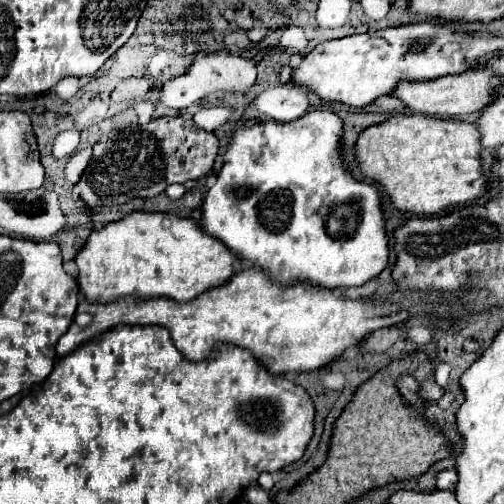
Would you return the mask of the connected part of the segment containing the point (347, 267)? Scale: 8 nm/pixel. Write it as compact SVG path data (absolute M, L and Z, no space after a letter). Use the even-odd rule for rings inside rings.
M315 109L289 123L265 121L265 123L257 123L253 127L239 127L229 141L217 181L205 195L203 217L201 217L199 225L205 229L205 233L211 233L211 237L223 241L231 251L235 251L241 261L251 261L253 265L265 269L275 281L279 281L283 285L293 283L293 281L309 281L319 287L325 287L325 289L347 289L347 287L365 285L367 281L375 279L389 263L389 239L387 239L387 231L385 231L387 215L381 207L381 195L379 195L377 187L355 179L347 171L343 157L341 157L341 143L343 143L343 119L333 111Z

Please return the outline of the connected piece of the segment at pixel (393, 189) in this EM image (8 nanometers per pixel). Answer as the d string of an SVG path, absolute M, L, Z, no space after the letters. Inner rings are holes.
M393 115L389 121L381 125L373 125L365 129L357 141L355 155L361 163L361 173L369 179L379 181L389 193L391 201L399 211L433 215L441 209L453 205L465 205L485 195L489 189L489 177L481 167L481 133L477 125L453 119L439 119L429 115Z

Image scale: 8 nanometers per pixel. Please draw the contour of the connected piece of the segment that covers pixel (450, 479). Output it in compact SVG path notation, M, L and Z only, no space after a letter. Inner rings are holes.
M453 469L449 471L441 471L437 475L437 489L445 489L445 491L455 491L457 485L457 473Z

